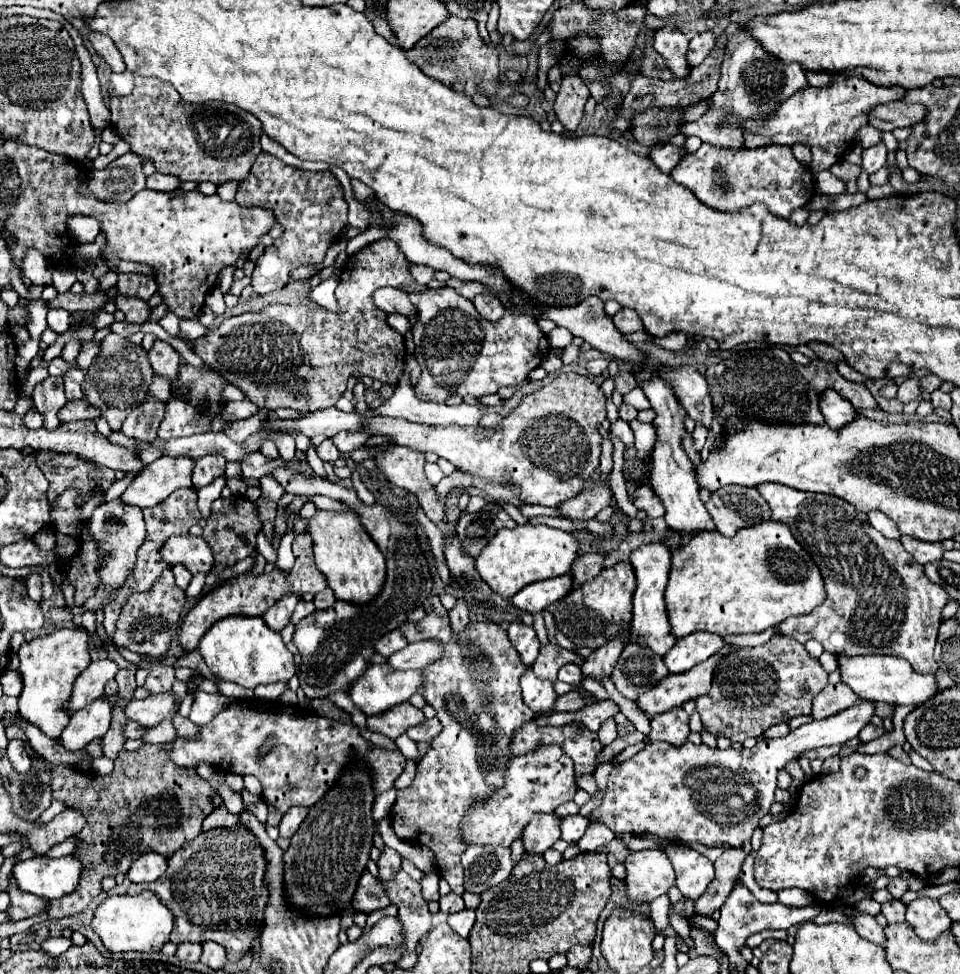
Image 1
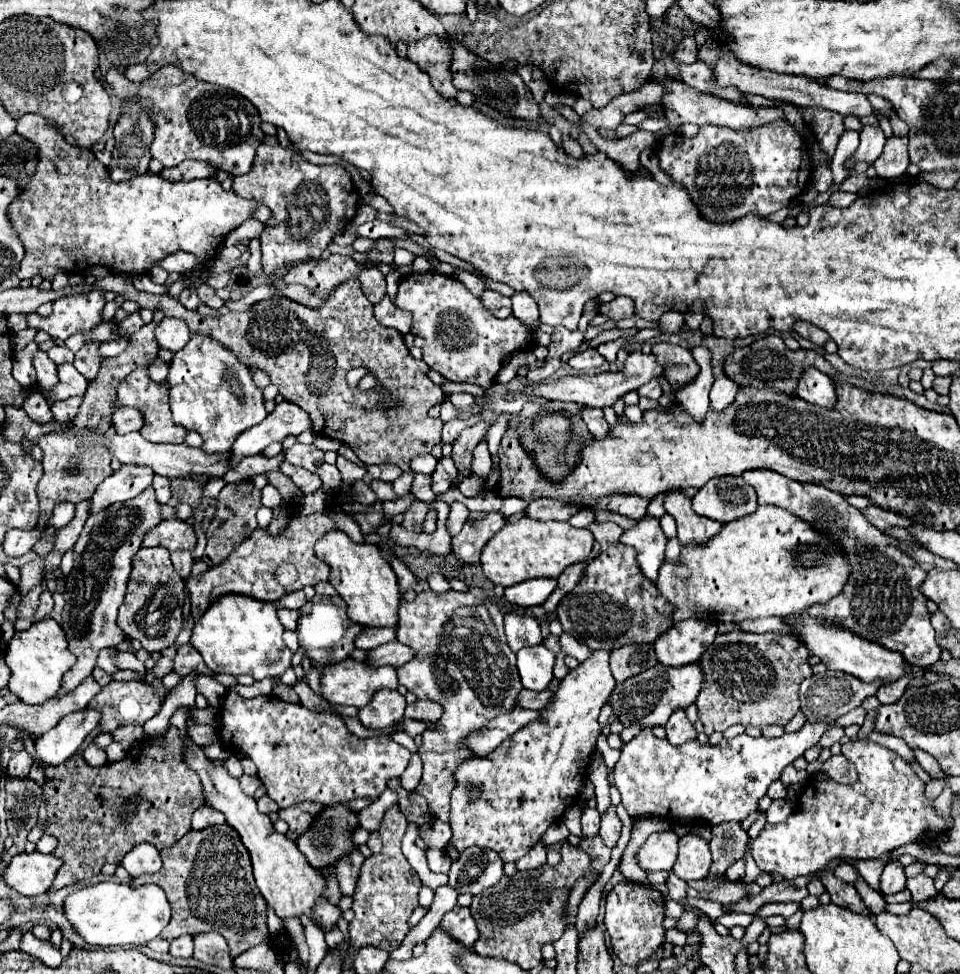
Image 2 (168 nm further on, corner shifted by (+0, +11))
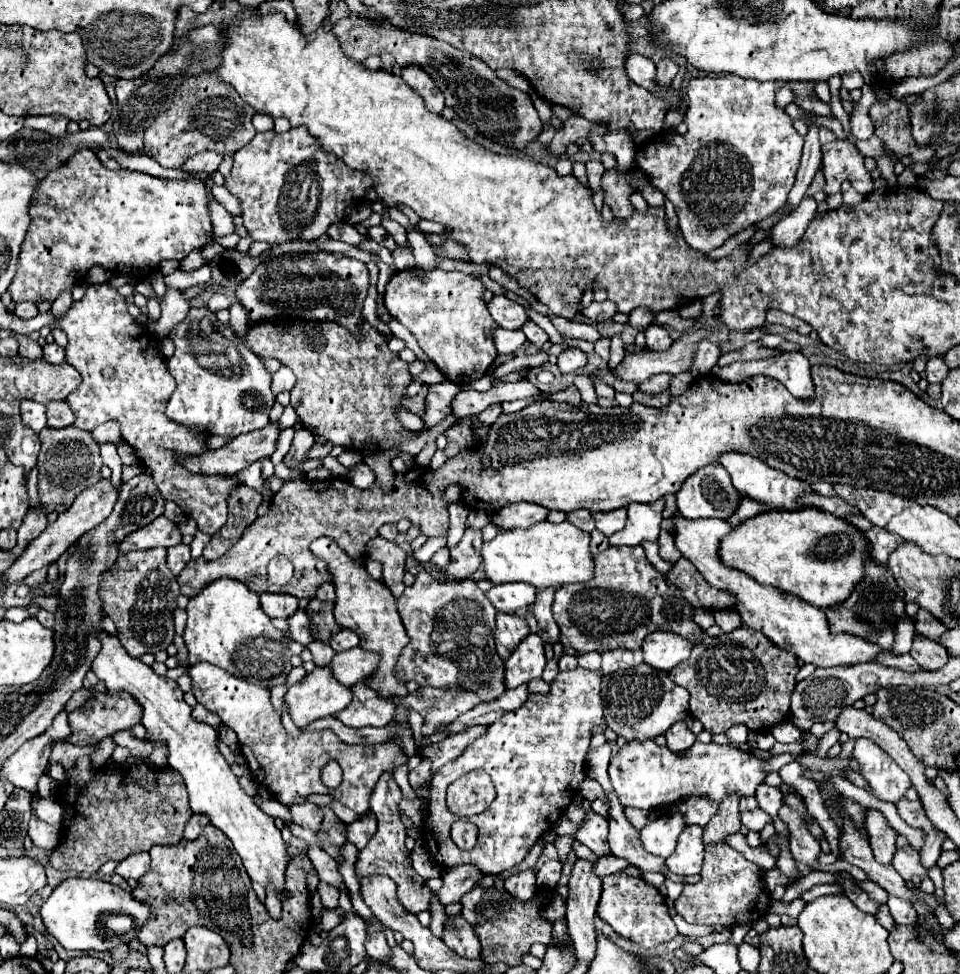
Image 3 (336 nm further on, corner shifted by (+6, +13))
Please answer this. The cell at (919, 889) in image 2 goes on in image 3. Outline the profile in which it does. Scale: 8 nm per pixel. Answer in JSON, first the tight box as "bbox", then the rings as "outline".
{"bbox":[892,848,926,880],"outline":[[[896,848],[896,854],[892,858],[892,866],[898,870],[898,874],[902,874],[904,880],[914,880],[914,876],[918,880],[922,880],[926,876],[926,868],[920,864],[920,854],[912,848]]]}

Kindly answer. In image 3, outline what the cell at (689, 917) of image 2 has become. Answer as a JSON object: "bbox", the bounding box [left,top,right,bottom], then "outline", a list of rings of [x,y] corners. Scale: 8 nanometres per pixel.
{"bbox":[674,844,770,926],"outline":[[[714,844],[706,848],[700,882],[686,884],[678,896],[674,908],[690,924],[706,926],[734,926],[752,924],[766,916],[770,904],[770,892],[762,880],[762,868],[746,860],[740,852],[728,844]]]}

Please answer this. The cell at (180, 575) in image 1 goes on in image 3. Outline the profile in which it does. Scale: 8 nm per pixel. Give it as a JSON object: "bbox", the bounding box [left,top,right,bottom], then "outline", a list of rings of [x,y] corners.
{"bbox":[168,544,190,576],"outline":[[[178,544],[174,548],[168,548],[168,568],[176,576],[182,572],[182,568],[188,564],[188,560],[190,560],[190,546]]]}

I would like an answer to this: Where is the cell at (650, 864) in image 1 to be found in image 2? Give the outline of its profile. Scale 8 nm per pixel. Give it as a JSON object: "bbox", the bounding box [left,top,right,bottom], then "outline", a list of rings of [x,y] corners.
{"bbox":[636,830,678,872],"outline":[[[672,830],[654,832],[648,840],[640,846],[636,860],[644,872],[658,872],[658,870],[672,870],[678,854],[678,836]]]}

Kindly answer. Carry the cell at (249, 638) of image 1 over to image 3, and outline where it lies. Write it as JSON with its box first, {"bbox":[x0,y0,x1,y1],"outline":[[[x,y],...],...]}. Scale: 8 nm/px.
{"bbox":[182,578,292,688],"outline":[[[232,578],[210,582],[198,596],[190,598],[186,612],[188,622],[182,638],[188,648],[188,666],[210,662],[246,682],[268,688],[286,684],[286,676],[292,670],[288,638],[272,626],[270,618],[260,608],[258,594],[246,590],[242,582],[234,582]]]}

